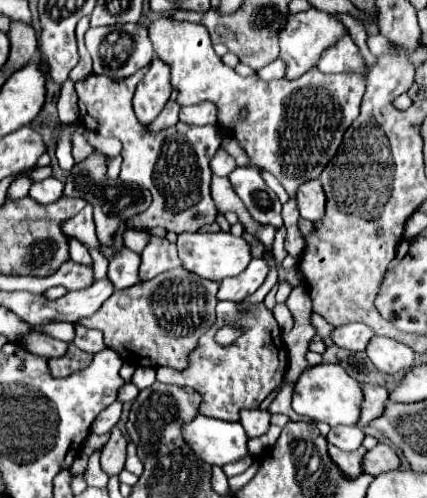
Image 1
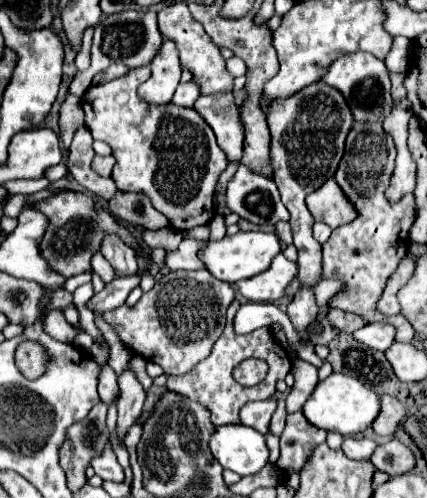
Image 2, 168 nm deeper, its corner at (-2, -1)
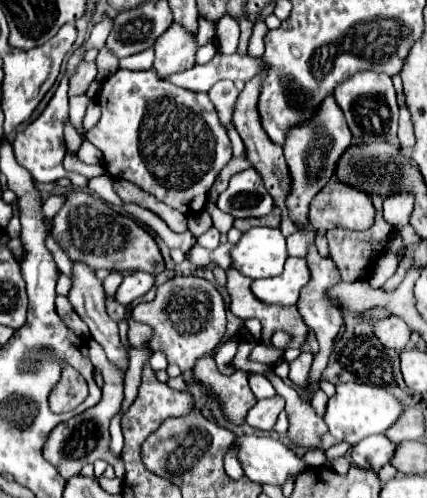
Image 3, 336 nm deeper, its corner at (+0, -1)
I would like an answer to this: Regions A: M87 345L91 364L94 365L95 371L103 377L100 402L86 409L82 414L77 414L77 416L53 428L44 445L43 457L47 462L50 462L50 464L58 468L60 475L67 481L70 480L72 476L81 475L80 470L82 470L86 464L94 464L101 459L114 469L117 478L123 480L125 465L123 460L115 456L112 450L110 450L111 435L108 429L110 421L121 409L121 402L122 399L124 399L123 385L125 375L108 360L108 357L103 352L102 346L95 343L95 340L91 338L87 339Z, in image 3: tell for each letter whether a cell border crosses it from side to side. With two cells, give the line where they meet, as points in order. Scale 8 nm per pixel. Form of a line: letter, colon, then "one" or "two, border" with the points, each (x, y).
A: one

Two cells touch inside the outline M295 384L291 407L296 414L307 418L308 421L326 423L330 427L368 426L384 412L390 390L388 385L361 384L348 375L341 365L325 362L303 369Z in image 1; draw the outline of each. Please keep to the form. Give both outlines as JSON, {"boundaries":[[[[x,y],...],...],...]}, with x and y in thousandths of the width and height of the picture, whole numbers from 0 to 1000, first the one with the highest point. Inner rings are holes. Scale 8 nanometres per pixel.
{"boundaries":[[[[754,727],[735,737],[724,735],[705,745],[691,771],[681,817],[696,833],[773,857],[836,853],[850,799],[845,769],[815,753],[799,733]]],[[[845,771],[850,799],[843,807],[843,833],[836,845],[838,859],[857,857],[869,845],[883,841],[899,827],[909,807],[909,773],[897,771]]]]}

